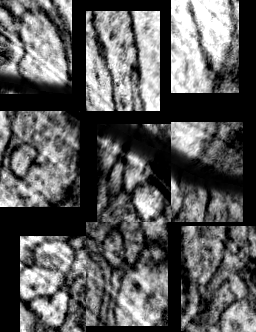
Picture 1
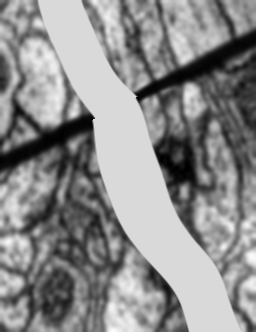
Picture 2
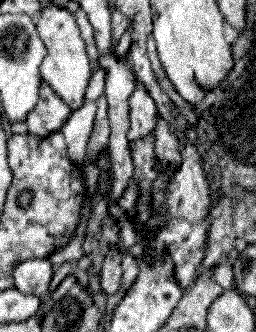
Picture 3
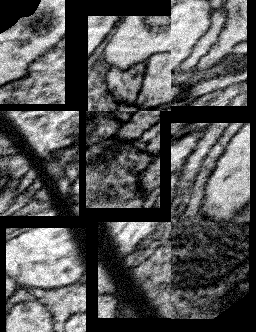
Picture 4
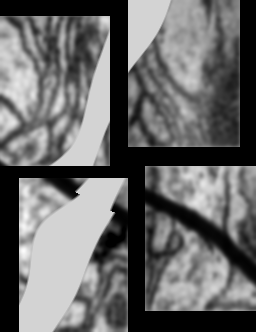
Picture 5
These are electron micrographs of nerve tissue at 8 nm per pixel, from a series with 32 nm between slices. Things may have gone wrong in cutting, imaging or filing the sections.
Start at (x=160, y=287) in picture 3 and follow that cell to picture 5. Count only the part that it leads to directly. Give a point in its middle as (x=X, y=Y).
(x=190, y=298)

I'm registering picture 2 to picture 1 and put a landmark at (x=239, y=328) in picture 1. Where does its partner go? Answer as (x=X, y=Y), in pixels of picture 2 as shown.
(x=255, y=298)

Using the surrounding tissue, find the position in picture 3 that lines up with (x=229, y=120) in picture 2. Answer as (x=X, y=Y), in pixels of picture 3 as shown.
(x=208, y=152)

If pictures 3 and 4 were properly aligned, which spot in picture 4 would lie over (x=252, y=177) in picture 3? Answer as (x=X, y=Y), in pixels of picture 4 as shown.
(x=166, y=283)

